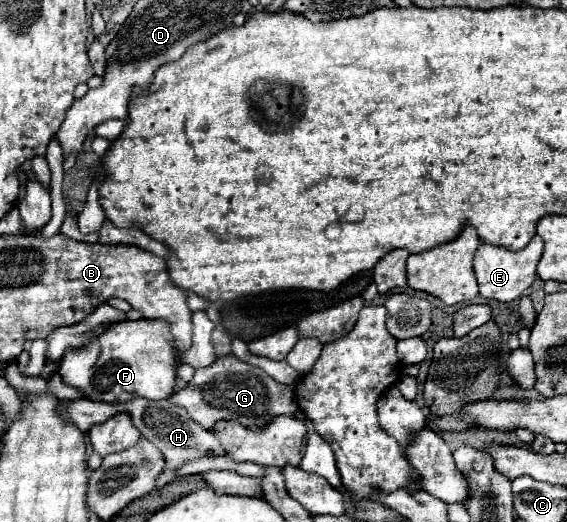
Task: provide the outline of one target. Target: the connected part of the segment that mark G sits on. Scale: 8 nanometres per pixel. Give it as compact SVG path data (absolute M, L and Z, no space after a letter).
M223 356L211 366L195 370L191 382L185 388L175 390L169 402L183 406L187 414L191 414L191 418L203 428L211 428L215 420L239 420L243 426L251 430L259 430L275 416L279 414L293 416L299 410L299 404L295 402L293 386L275 382L261 368L245 364L235 356Z

